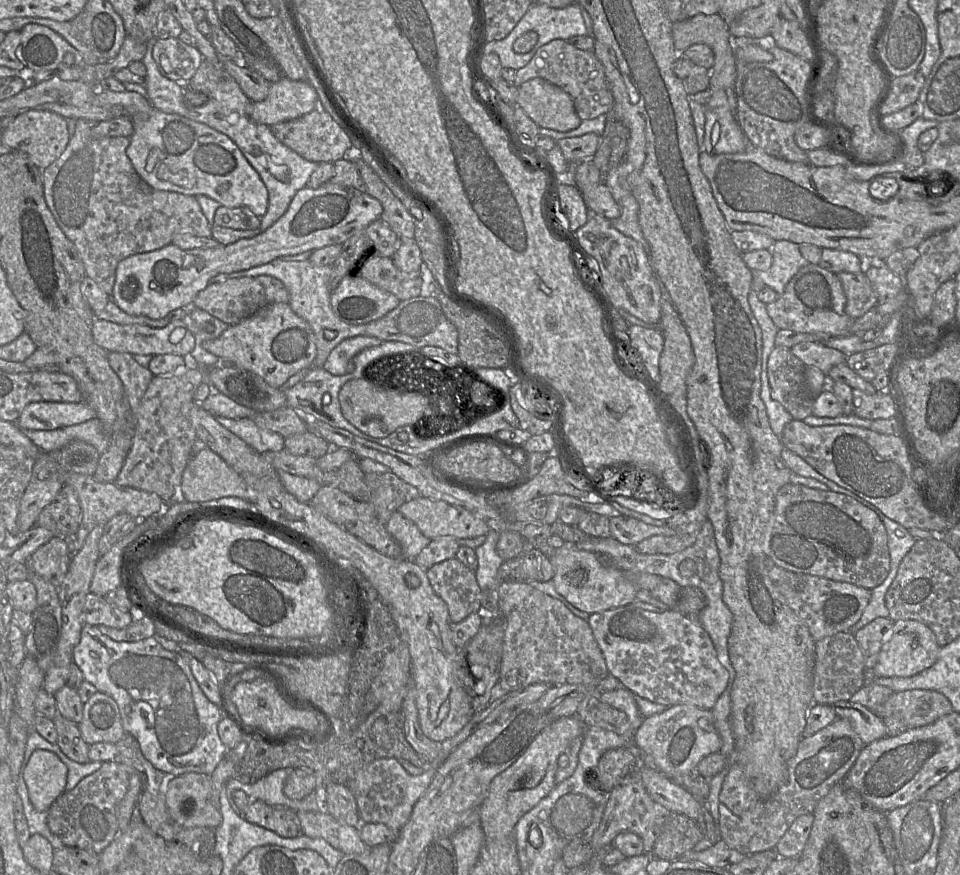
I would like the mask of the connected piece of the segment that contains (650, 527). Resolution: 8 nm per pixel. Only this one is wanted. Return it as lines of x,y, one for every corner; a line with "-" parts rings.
621,514
609,518
611,537
622,544
636,545
654,535
675,536
676,530
666,526
645,523
633,517

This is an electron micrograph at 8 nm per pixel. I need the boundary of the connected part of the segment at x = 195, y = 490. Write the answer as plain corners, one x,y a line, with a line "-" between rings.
209,447
190,458
182,475
180,492
186,502
206,502
224,497
238,497
255,507
256,491
248,487
243,478

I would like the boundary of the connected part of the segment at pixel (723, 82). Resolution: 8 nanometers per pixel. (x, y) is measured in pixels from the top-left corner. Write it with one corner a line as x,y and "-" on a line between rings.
699,14
689,19
675,22
672,25
672,36
675,49
682,53
693,44
708,45
715,57
715,63
710,70
709,90
732,91
736,77
736,59
734,56
734,40
732,39
728,23
720,14

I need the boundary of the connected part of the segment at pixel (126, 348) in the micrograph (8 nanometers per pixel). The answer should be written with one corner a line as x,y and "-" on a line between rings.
95,320
92,326
94,342
108,353
120,352
131,355
164,355
176,354
189,358
195,348
195,336
182,320
173,321
164,328
153,328
147,325
121,325
106,320

